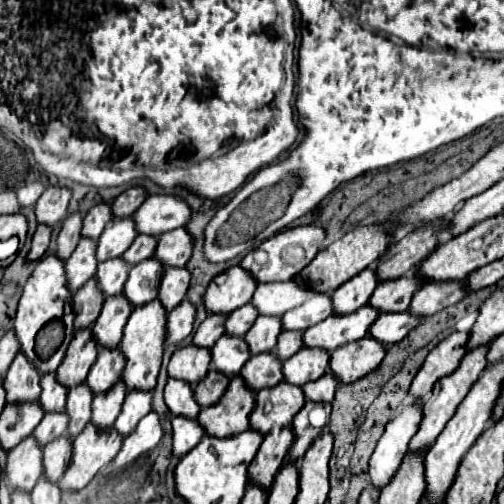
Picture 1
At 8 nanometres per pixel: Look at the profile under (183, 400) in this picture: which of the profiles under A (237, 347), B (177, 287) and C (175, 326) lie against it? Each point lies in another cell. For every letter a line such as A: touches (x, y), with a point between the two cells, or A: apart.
A: apart
B: apart
C: apart

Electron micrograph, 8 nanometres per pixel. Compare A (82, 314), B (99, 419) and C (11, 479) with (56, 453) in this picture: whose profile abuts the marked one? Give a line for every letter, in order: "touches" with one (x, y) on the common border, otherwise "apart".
A: apart
B: apart
C: touches (42, 461)

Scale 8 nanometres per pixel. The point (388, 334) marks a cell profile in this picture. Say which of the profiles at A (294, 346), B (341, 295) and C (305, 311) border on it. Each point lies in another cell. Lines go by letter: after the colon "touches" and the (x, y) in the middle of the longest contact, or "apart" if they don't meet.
A: apart
B: apart
C: apart

